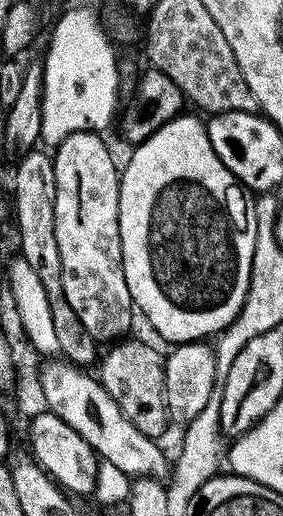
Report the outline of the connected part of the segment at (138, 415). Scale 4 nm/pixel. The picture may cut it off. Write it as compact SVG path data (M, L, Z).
M126 339L117 342L114 346L111 346L110 350L104 357L101 358L98 372L98 378L101 381L103 387L108 391L112 399L118 403L122 413L128 420L133 423L134 427L148 436L150 439L158 441L160 437L165 433L168 425L170 426L170 416L168 412L168 406L166 405L166 393L164 389L164 366L165 366L165 354L160 353L154 346L144 343L138 339Z

